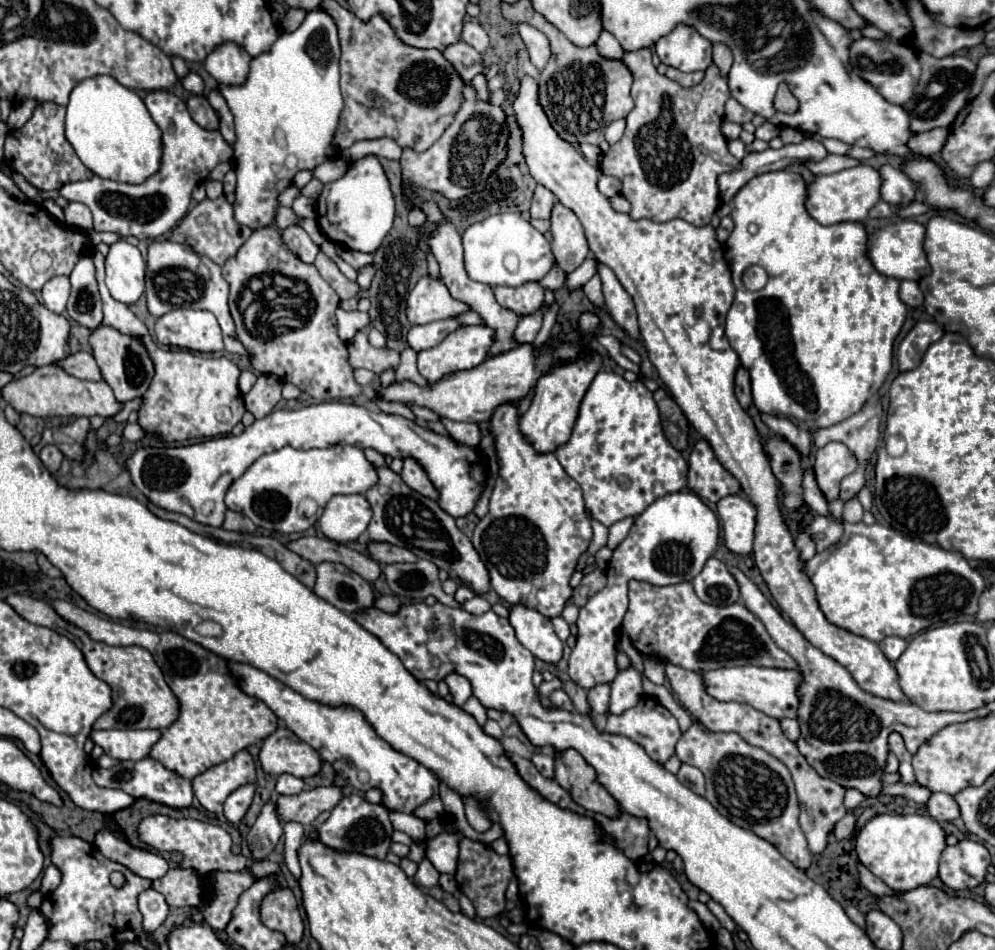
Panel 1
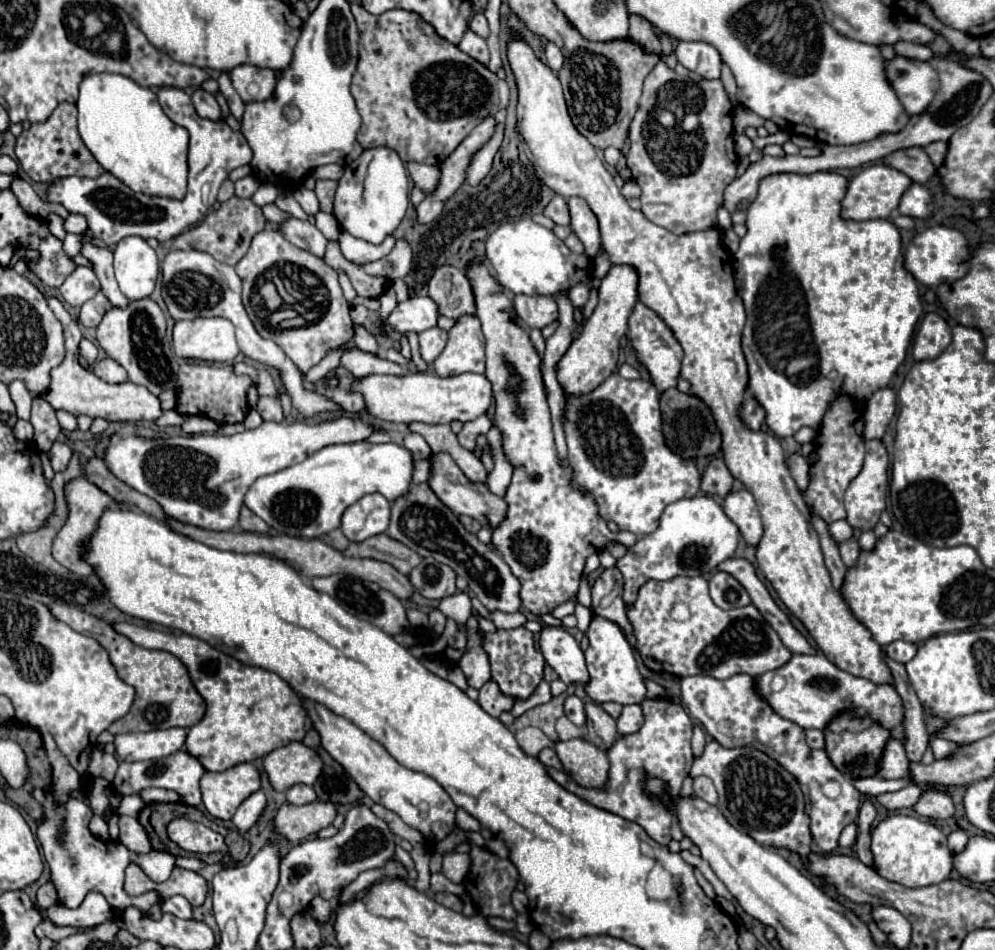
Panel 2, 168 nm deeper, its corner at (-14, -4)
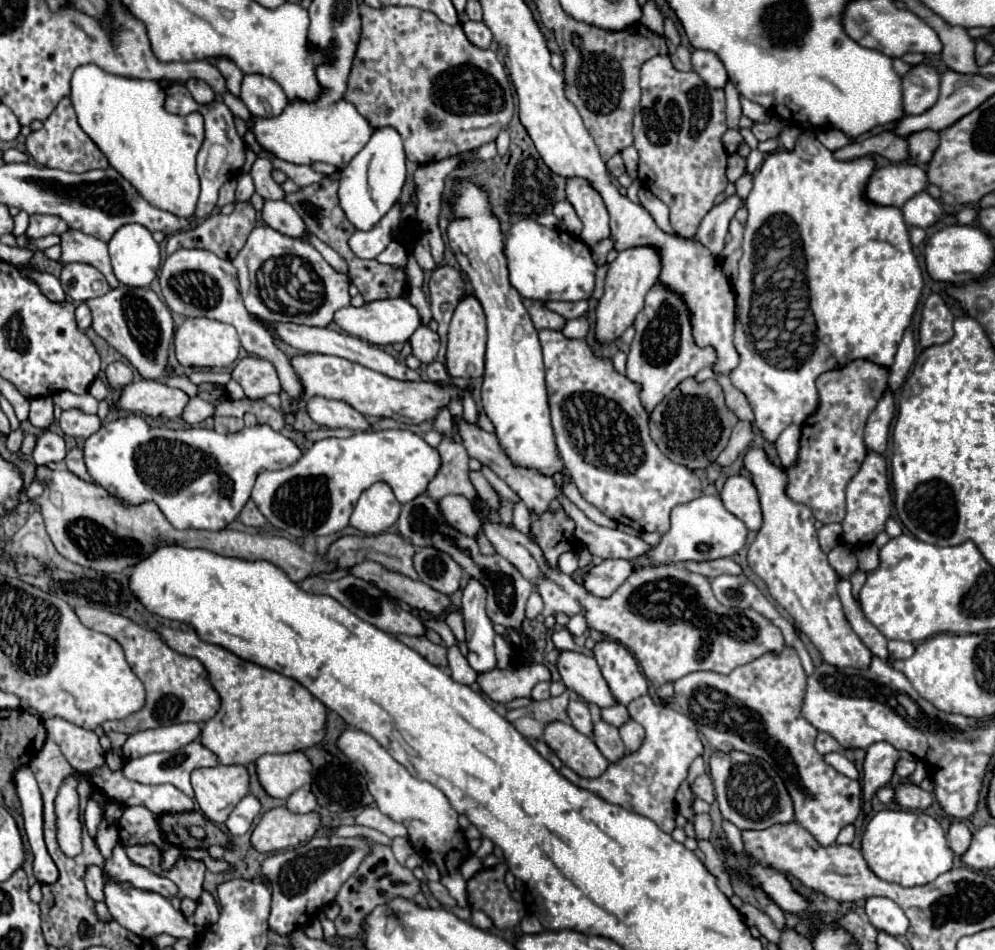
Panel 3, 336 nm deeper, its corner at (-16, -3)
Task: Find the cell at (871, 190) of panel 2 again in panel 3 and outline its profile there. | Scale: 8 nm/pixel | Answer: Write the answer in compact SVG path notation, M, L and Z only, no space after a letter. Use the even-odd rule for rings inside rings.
M910 162L888 164L884 168L876 168L870 176L864 196L874 204L900 208L914 194L922 192L926 184L926 172L920 166Z

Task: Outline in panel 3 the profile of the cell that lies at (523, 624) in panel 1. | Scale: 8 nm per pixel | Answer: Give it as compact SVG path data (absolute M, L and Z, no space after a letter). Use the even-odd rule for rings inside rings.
M562 650L558 654L558 672L568 690L580 694L586 702L598 704L600 708L616 704L614 696L608 690L608 684L592 656Z

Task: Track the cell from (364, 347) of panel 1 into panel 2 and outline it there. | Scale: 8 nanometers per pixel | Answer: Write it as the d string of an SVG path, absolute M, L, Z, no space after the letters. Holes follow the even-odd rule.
M356 327L356 335L354 335L354 343L358 347L362 347L362 351L370 351L370 353L378 353L378 343L374 339L374 335L366 329L366 327Z

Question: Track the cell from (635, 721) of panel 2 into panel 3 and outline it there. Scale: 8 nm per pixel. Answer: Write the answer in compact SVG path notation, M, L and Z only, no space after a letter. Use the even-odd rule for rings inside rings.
M628 720L624 726L620 726L620 736L622 736L622 742L626 746L628 752L634 752L640 748L642 740L644 740L644 728L634 722L634 720Z

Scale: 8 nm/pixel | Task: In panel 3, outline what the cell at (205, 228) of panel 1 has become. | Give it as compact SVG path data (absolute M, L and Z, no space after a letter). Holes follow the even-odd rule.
M236 202L236 208L230 216L224 214L212 214L208 216L204 222L200 222L196 228L186 230L186 232L176 232L168 238L168 254L174 254L180 248L204 248L214 252L218 258L224 260L234 260L236 254L244 248L244 242L248 240L248 234L254 230L256 226L256 210L250 202Z

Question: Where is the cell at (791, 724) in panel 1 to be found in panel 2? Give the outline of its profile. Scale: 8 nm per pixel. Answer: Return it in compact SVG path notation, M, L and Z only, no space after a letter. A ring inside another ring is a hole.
M808 729L806 731L806 741L812 749L824 749L824 733L818 729Z

